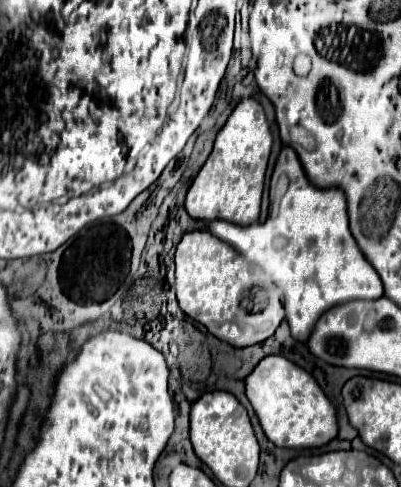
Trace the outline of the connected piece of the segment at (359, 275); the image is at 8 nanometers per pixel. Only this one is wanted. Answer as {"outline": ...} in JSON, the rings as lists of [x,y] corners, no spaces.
{"outline":[[[283,146],[277,158],[275,176],[281,174],[289,178],[289,188],[279,202],[277,216],[269,216],[265,224],[245,228],[229,222],[211,222],[209,230],[273,278],[285,294],[285,312],[293,338],[307,342],[317,318],[327,308],[347,300],[377,300],[383,296],[383,284],[349,230],[345,194],[339,188],[311,186],[291,146]]]}

